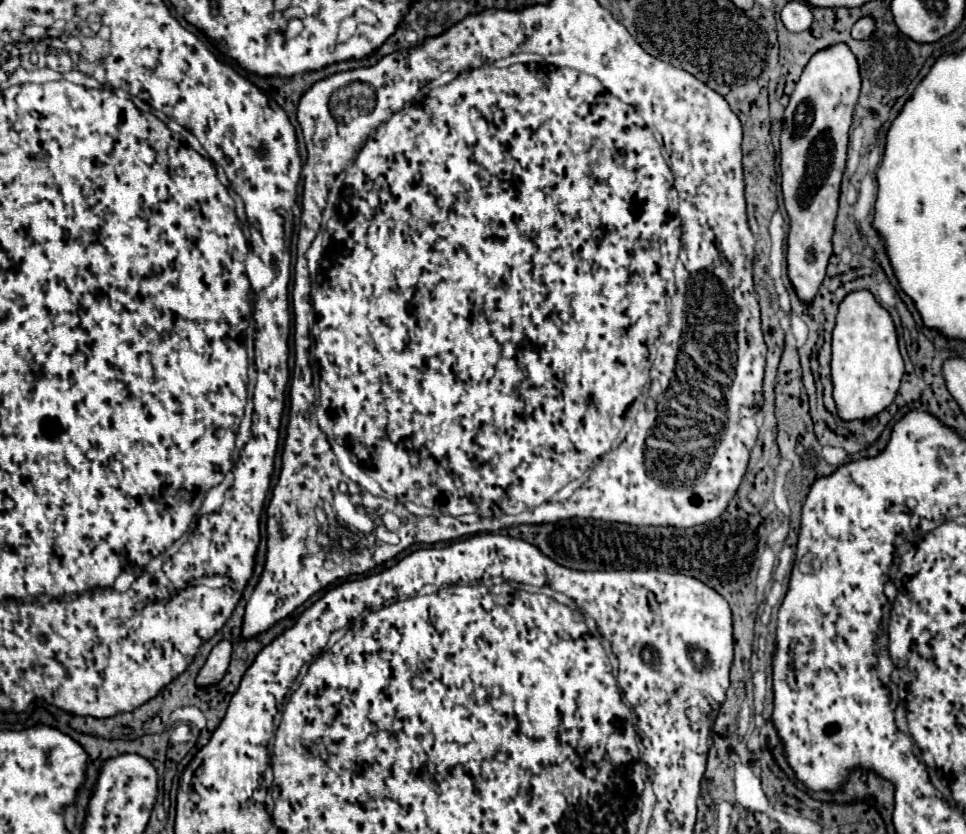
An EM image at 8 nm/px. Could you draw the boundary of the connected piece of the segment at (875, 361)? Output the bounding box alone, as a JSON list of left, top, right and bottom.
[832,290,904,420]

